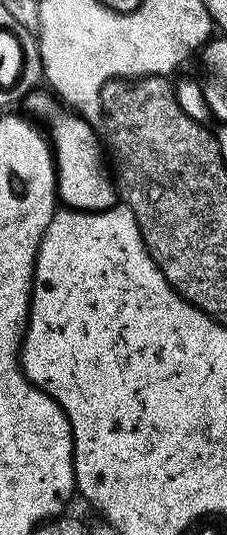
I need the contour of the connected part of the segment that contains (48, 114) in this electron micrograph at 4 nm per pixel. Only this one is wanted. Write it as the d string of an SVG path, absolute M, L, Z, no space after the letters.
M47 91L31 92L23 97L23 111L37 121L48 120L46 132L56 157L56 195L59 203L73 212L105 212L107 208L115 208L118 203L116 182L110 175L106 152L97 129L95 132L92 129L95 127L84 117L61 107L55 95Z

